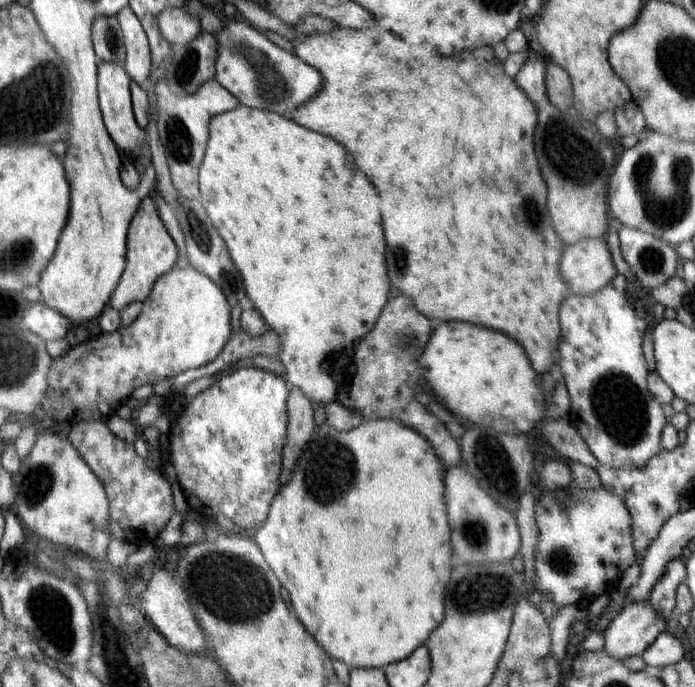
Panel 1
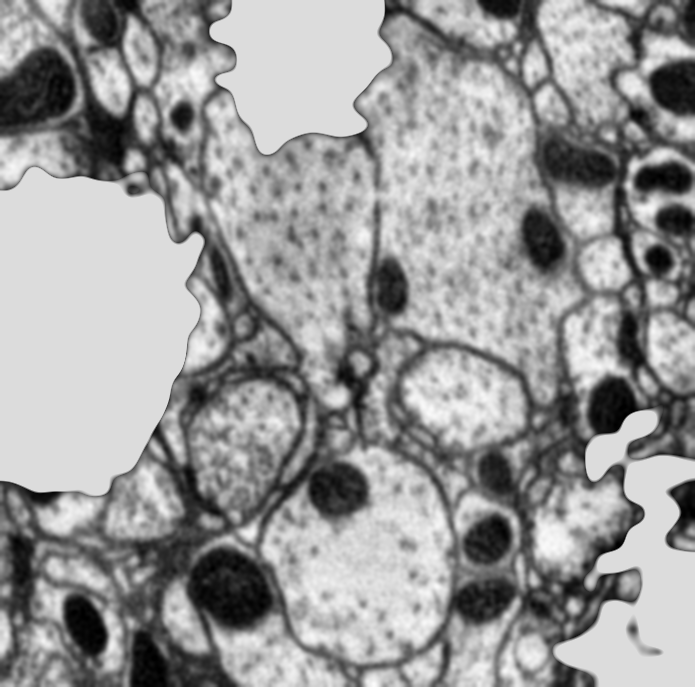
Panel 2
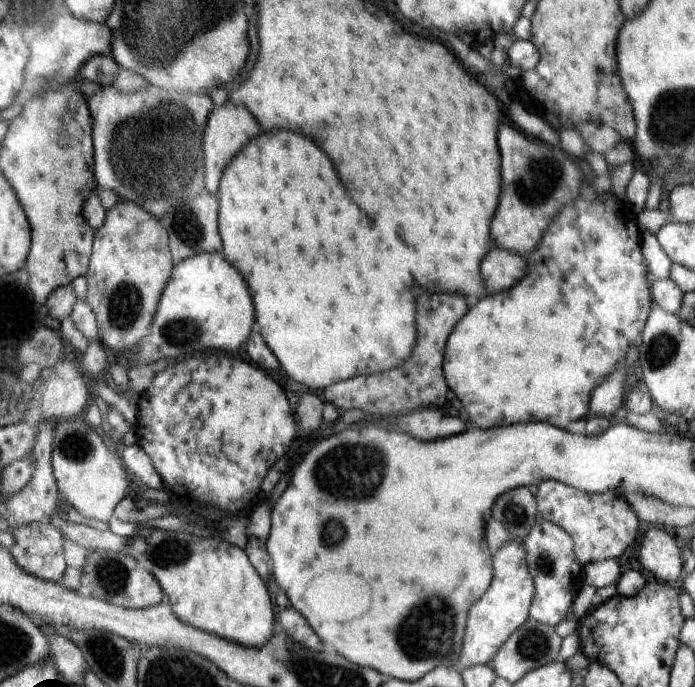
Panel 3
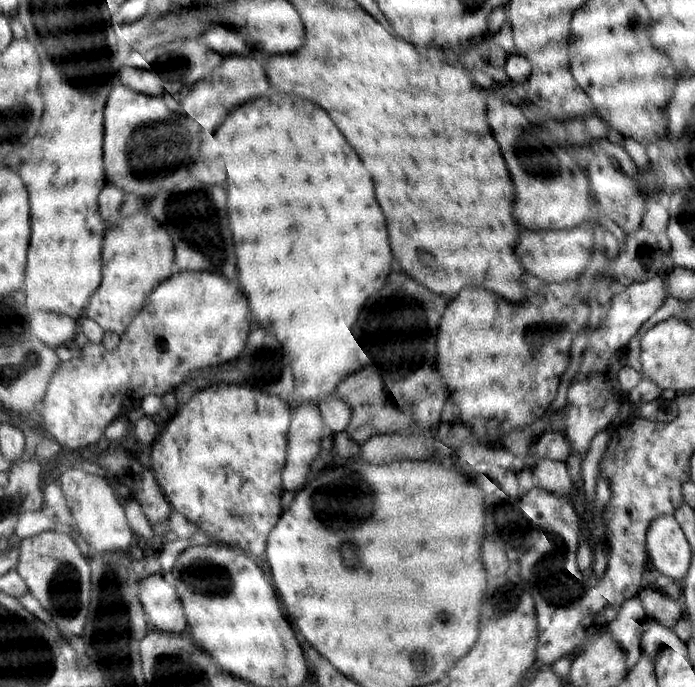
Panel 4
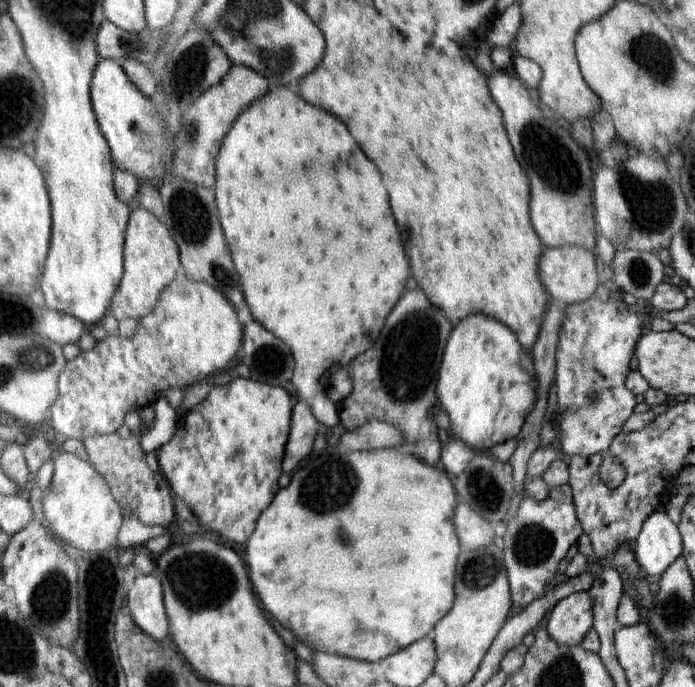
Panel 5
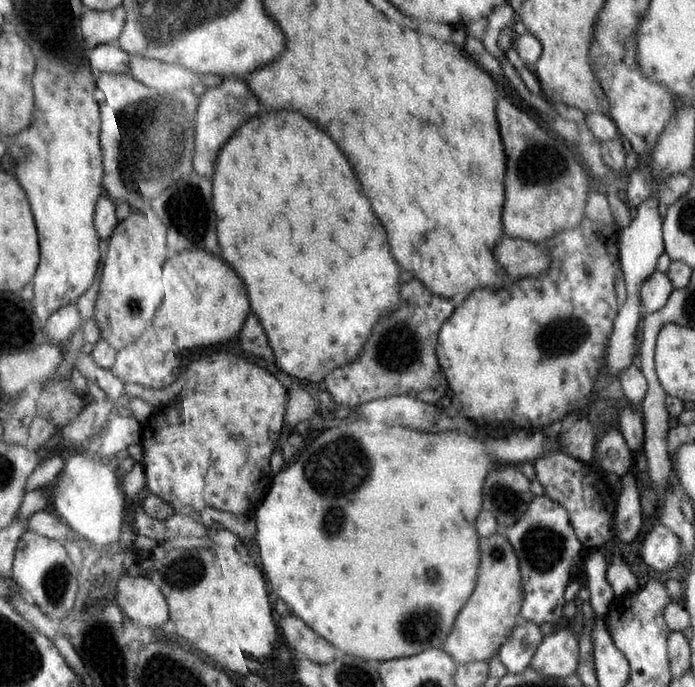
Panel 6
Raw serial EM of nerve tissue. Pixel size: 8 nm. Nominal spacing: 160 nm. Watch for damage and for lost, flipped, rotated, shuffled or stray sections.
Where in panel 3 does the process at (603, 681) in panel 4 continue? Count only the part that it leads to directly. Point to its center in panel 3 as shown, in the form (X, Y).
(547, 684)

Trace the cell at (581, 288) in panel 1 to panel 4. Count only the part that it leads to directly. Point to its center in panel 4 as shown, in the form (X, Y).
(555, 258)

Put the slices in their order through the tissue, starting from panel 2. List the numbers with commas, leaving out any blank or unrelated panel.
2, 1, 5, 4, 6, 3

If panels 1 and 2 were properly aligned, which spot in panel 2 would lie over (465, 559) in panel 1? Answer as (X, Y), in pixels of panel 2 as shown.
(473, 564)

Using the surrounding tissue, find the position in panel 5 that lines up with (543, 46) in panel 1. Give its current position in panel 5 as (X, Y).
(518, 43)

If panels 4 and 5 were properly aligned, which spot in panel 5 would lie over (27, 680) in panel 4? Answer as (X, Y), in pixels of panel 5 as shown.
(7, 674)

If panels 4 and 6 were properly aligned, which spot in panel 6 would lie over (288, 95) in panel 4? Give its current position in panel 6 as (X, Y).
(285, 107)

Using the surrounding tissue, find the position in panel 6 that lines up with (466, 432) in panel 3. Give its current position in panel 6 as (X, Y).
(462, 421)

